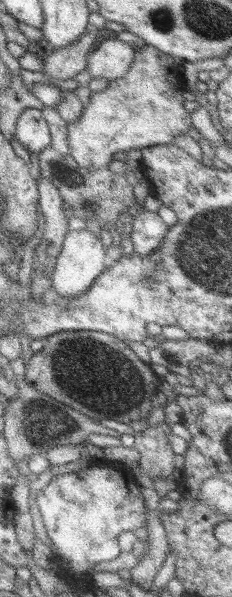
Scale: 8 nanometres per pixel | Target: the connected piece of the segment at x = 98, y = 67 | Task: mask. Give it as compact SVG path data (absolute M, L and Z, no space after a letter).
M117 39L100 43L98 49L87 58L85 70L93 79L105 79L108 83L124 77L134 60L133 49Z

